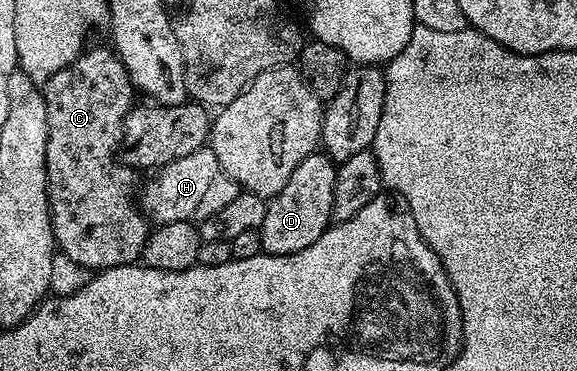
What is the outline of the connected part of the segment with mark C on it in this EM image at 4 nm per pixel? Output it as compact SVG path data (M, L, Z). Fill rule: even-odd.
M89 46L77 60L71 61L66 68L59 70L46 81L43 91L47 106L45 169L49 179L49 213L56 247L90 270L138 263L145 251L145 240L151 228L147 223L146 213L139 210L138 201L135 199L134 169L117 157L121 143L121 124L135 104L135 89L129 80L128 70L112 47Z

